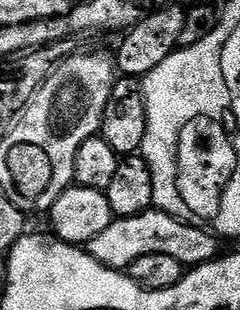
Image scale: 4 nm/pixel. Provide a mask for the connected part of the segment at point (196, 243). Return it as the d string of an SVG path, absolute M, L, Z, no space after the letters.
M151 207L132 217L115 217L109 227L105 227L105 231L101 231L101 235L97 235L97 239L90 241L85 248L93 259L105 267L126 271L145 255L169 255L185 267L204 265L220 256L219 245L220 238L210 229L201 229L188 221L178 221L173 215Z

